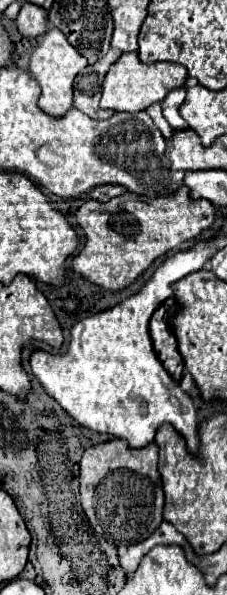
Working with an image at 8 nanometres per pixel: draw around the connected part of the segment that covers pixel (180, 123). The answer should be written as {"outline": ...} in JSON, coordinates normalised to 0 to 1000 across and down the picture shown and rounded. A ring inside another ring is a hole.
{"outline":[[[789,146],[789,150],[762,150],[762,153],[727,163],[727,170],[709,173],[709,176],[718,176],[718,193],[727,193],[727,200],[736,200],[744,210],[771,213],[780,220],[833,217],[824,203],[789,193],[789,176],[806,173],[806,166],[815,166],[815,146]]]}

